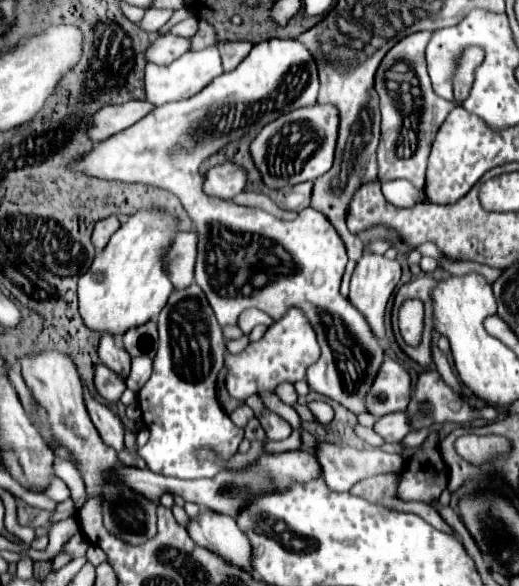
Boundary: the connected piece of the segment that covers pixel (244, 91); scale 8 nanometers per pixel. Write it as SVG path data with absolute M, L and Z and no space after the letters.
M281 38L259 42L253 46L253 50L243 58L243 62L235 70L217 76L207 86L207 94L209 94L207 98L213 98L211 102L203 102L201 98L203 94L195 94L193 98L187 98L181 102L163 104L151 110L137 124L121 130L119 134L113 134L111 138L99 144L95 142L91 154L81 156L77 162L69 166L91 178L151 184L177 194L189 218L193 220L199 236L195 282L205 292L219 324L221 326L237 324L239 314L247 308L259 308L265 314L269 314L273 320L283 318L289 308L303 310L317 334L317 342L323 352L319 362L307 370L309 388L331 400L337 400L339 404L343 404L345 408L357 414L357 412L365 412L365 404L363 404L365 394L373 384L377 370L383 362L383 348L379 346L377 338L373 336L361 312L355 310L355 306L351 306L351 302L343 298L339 292L341 276L347 264L347 252L339 234L333 230L331 222L313 208L305 208L297 214L295 220L285 222L259 208L245 208L245 206L237 206L235 202L209 198L201 190L201 174L199 174L201 162L217 154L227 144L241 140L243 136L259 134L263 126L267 126L281 114L293 112L297 108L313 106L317 102L317 92L319 92L317 66L313 56L301 42L281 40Z

